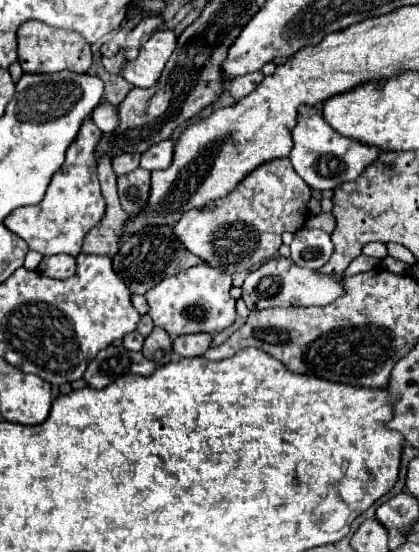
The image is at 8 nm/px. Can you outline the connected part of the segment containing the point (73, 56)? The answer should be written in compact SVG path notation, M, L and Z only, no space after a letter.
M27 21L25 25L21 25L17 33L17 43L19 43L19 63L25 73L39 73L39 71L53 73L63 69L87 73L87 69L91 67L91 47L77 31L59 27L55 29L41 21Z

